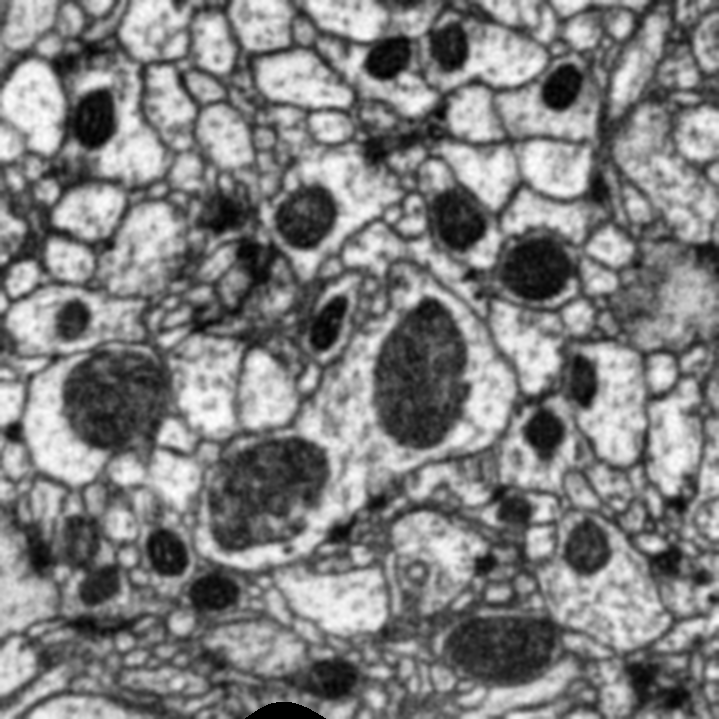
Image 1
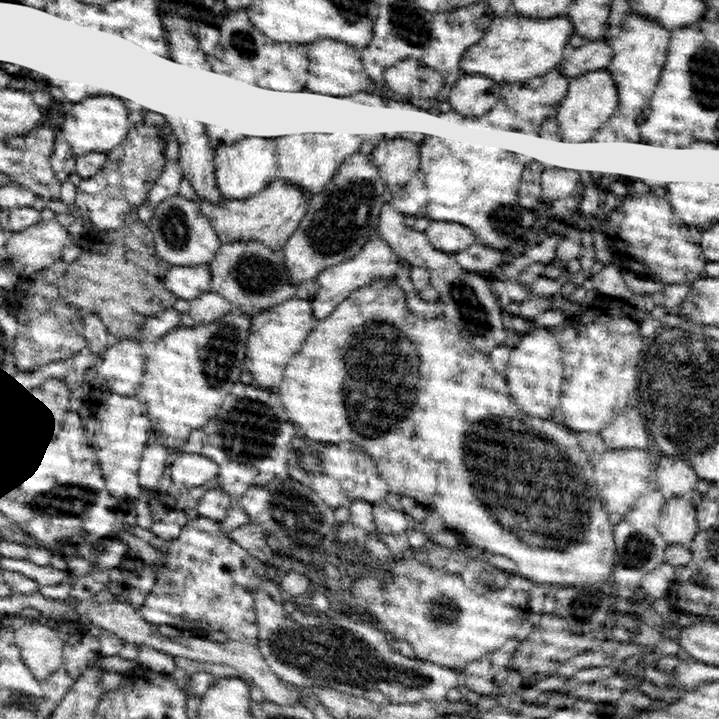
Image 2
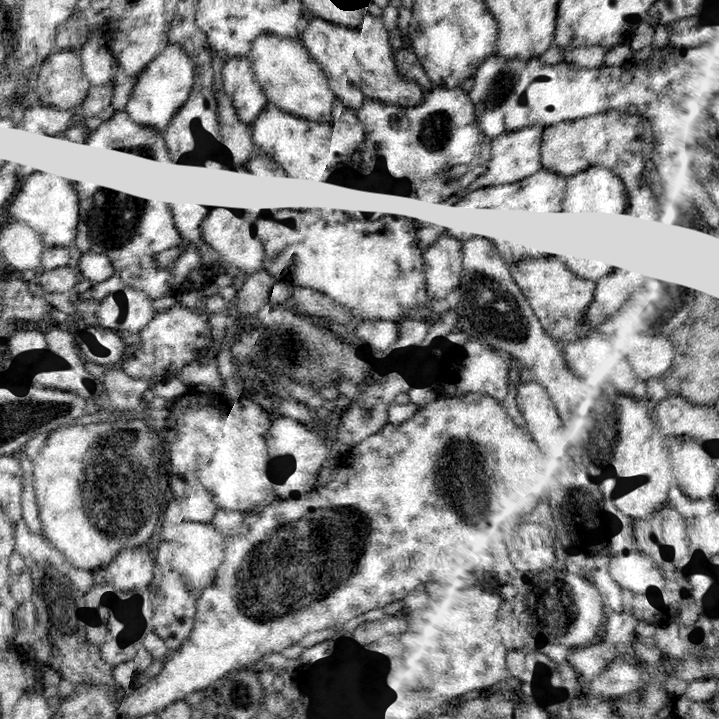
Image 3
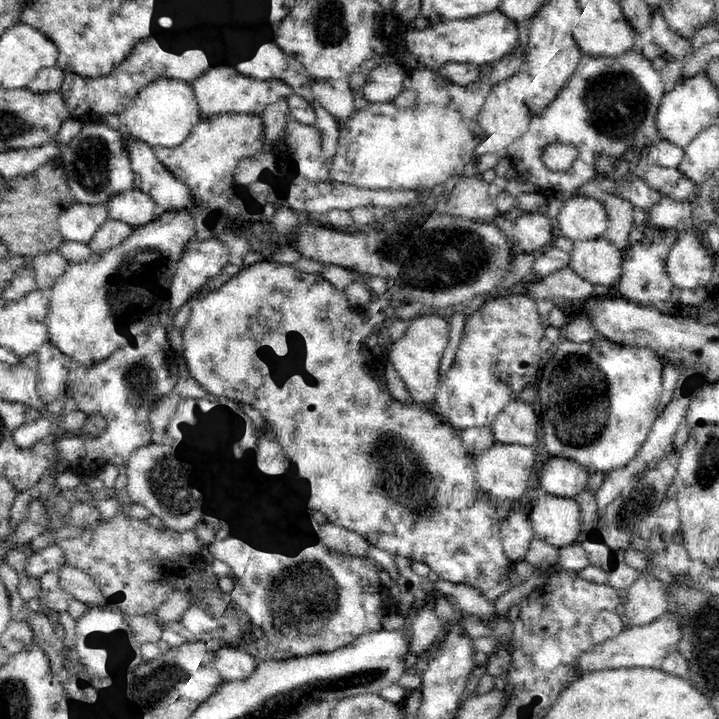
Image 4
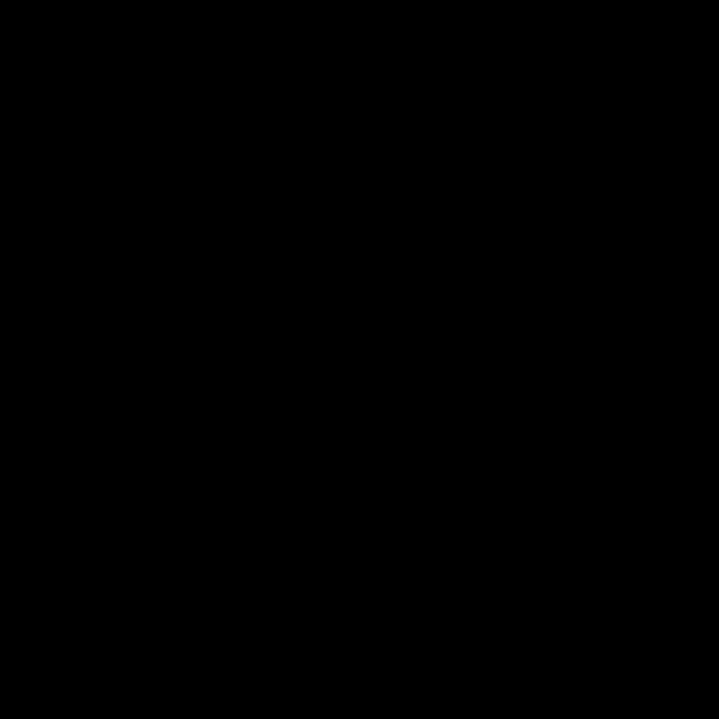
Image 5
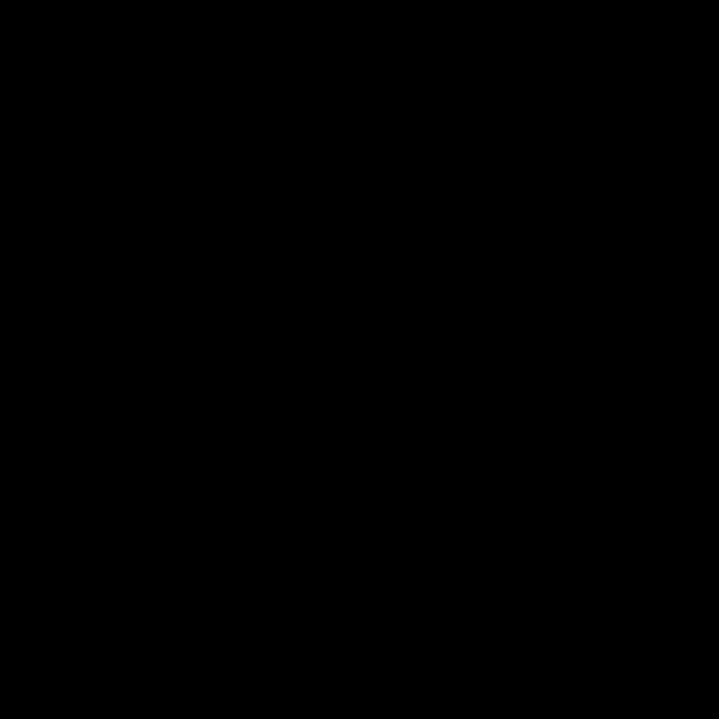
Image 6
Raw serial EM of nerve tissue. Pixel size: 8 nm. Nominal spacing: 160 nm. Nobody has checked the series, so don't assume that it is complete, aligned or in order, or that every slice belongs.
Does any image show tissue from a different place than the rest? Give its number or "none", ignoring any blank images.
none

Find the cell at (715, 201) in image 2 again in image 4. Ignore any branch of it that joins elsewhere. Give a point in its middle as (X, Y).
(580, 219)

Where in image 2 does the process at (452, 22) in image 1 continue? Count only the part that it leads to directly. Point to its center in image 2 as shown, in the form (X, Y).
(340, 6)

